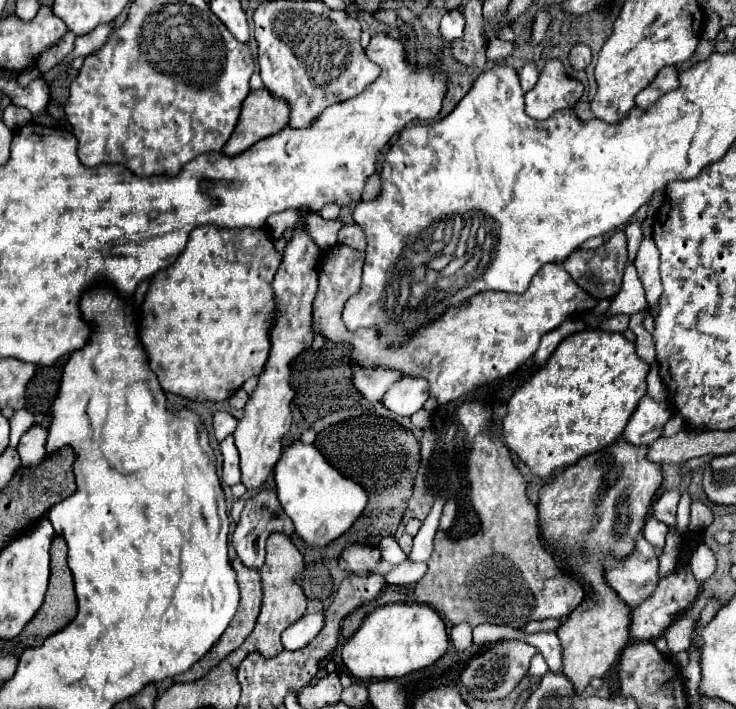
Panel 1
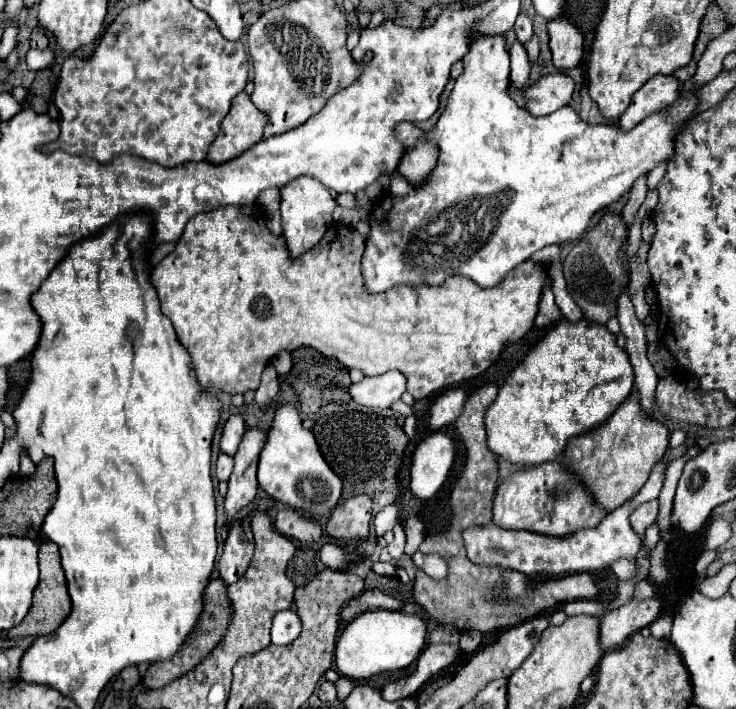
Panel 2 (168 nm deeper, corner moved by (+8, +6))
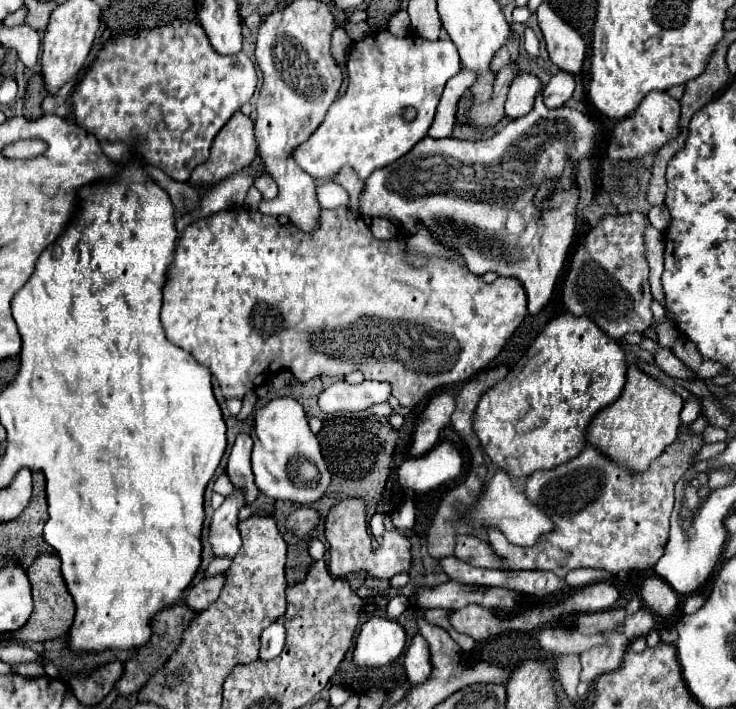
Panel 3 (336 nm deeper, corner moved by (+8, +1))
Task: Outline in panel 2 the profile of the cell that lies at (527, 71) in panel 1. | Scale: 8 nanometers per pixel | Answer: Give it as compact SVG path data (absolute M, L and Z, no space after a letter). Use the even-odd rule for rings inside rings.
M520 12L518 18L516 18L516 24L514 24L514 32L516 32L518 40L522 44L526 44L532 38L532 18L528 14Z

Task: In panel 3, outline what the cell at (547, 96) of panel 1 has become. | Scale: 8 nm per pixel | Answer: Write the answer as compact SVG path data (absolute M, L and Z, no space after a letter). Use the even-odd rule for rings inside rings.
M560 71L544 87L544 105L548 109L564 107L564 103L572 97L572 93L574 93L574 77L570 73Z

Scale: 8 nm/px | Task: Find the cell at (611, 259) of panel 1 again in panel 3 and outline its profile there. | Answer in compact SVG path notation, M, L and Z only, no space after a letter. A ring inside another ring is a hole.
M640 213L604 215L576 247L570 271L564 279L564 307L578 317L584 315L592 319L612 339L620 339L626 333L642 333L652 321L652 295L642 239L646 225L648 219ZM602 223L610 223L610 233L604 231Z

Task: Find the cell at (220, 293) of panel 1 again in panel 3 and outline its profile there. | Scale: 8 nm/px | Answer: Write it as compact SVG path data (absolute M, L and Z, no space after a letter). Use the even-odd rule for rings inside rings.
M338 207L334 211L324 209L320 215L320 227L306 235L298 231L294 225L280 225L276 217L262 215L258 211L246 209L246 229L242 229L232 215L232 211L220 211L208 219L202 219L198 223L192 223L184 229L184 233L178 239L176 255L168 271L168 281L164 287L164 305L160 311L160 319L166 331L166 337L188 351L198 363L212 369L212 375L224 389L226 399L244 399L244 395L262 383L268 383L272 373L278 373L282 369L288 369L296 375L300 381L310 381L318 375L332 375L332 377L344 377L350 371L360 369L366 379L374 381L388 381L392 383L392 393L404 407L418 405L432 389L452 383L464 383L472 375L480 373L486 365L490 365L496 355L502 351L504 343L510 339L510 335L520 327L524 321L524 315L528 315L528 297L524 291L524 285L516 277L498 277L494 283L486 283L480 275L472 275L468 269L456 265L454 261L446 259L432 259L426 267L412 267L402 259L404 243L398 239L380 241L376 239L370 229L366 229L366 223L346 207ZM324 339L330 339L330 353L316 347Z

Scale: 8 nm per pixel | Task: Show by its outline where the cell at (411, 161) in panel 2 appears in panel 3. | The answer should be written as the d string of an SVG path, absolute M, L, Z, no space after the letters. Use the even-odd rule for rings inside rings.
M538 93L536 97L536 103L534 103L534 109L524 115L524 117L518 117L514 119L512 123L508 123L500 133L496 133L494 137L488 137L488 139L482 139L482 141L460 141L460 139L452 139L452 137L446 137L446 139L432 139L430 135L426 135L424 139L420 139L400 161L394 161L392 165L384 167L384 169L378 169L374 171L368 181L364 183L364 191L360 193L360 213L362 215L370 215L370 217L386 217L390 219L394 225L402 227L404 231L412 231L416 229L416 223L422 221L428 229L432 229L432 235L436 235L436 239L440 243L448 243L448 247L454 247L458 253L462 253L464 261L466 261L466 267L468 271L476 273L476 275L484 275L488 271L496 271L498 275L502 277L516 277L522 281L526 293L528 293L528 309L530 309L530 315L538 315L552 299L552 291L554 291L554 283L564 267L564 261L566 261L566 253L570 249L570 243L572 243L572 235L574 235L574 221L576 221L576 205L578 205L578 191L570 191L570 193L558 193L554 195L550 201L544 203L542 207L542 215L538 213L540 209L534 209L532 207L532 197L540 185L540 181L544 177L552 177L552 175L562 175L562 169L566 165L568 159L576 159L576 161L582 161L584 155L592 153L594 145L598 143L598 135L600 135L600 127L590 121L584 113L576 111L576 109L568 109L568 107L560 107L560 109L546 109L544 103L542 103L542 93Z

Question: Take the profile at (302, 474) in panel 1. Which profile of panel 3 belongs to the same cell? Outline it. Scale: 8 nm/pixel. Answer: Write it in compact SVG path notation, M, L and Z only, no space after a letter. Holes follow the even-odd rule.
M278 397L278 399L272 399L268 405L264 405L254 417L252 439L254 439L252 473L254 473L254 483L260 489L260 493L268 495L270 499L292 501L300 505L314 503L326 493L332 475L324 463L320 445L308 427L306 413L296 399ZM300 461L310 461L312 465L316 465L318 469L316 481L298 479L296 467Z

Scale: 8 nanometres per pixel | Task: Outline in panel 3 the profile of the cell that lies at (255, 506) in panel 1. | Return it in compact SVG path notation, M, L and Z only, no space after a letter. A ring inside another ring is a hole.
M226 573L202 579L198 585L194 585L186 591L184 603L190 609L196 609L196 611L202 611L204 607L210 607L218 599L220 591L224 589L224 579L226 579Z

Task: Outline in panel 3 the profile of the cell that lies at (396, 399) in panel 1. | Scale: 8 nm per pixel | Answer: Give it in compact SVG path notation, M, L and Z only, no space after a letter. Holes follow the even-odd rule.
M336 381L320 393L318 405L324 413L364 411L372 405L386 403L390 397L392 397L392 385L384 381L362 381L358 385Z

